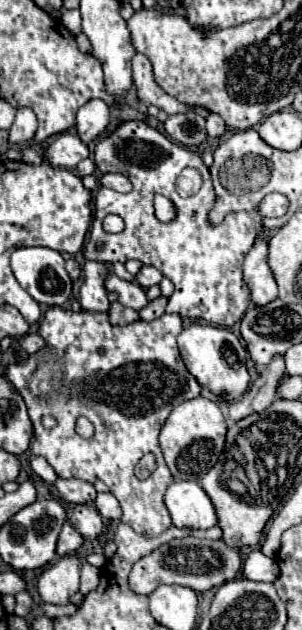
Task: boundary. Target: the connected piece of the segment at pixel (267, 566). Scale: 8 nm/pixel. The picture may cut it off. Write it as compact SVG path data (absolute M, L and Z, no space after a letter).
M254 549L246 563L244 563L244 575L250 579L250 581L276 581L278 579L278 563L276 559L270 559L266 557L262 551Z

